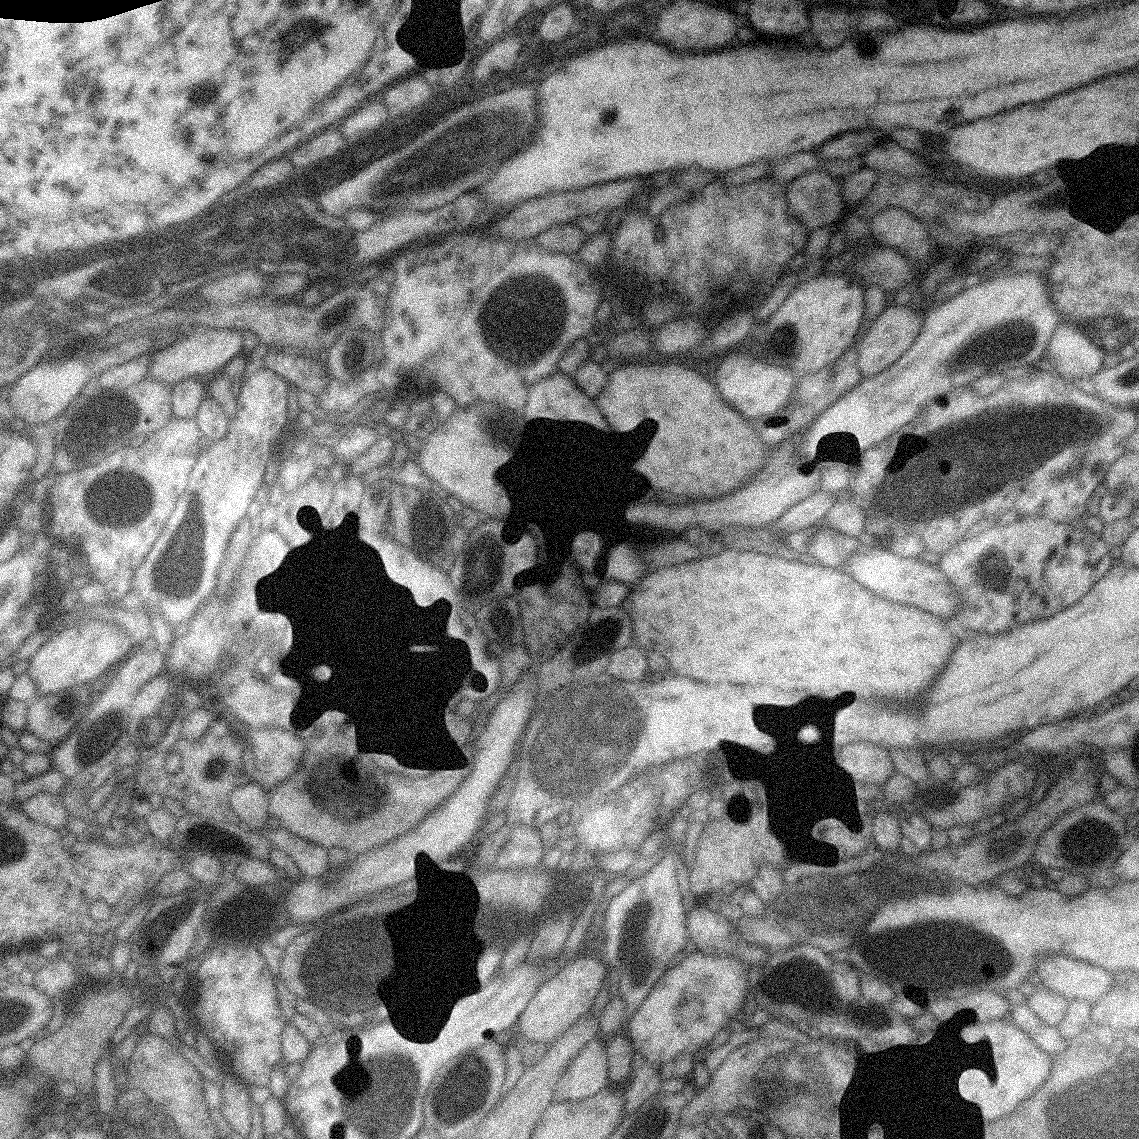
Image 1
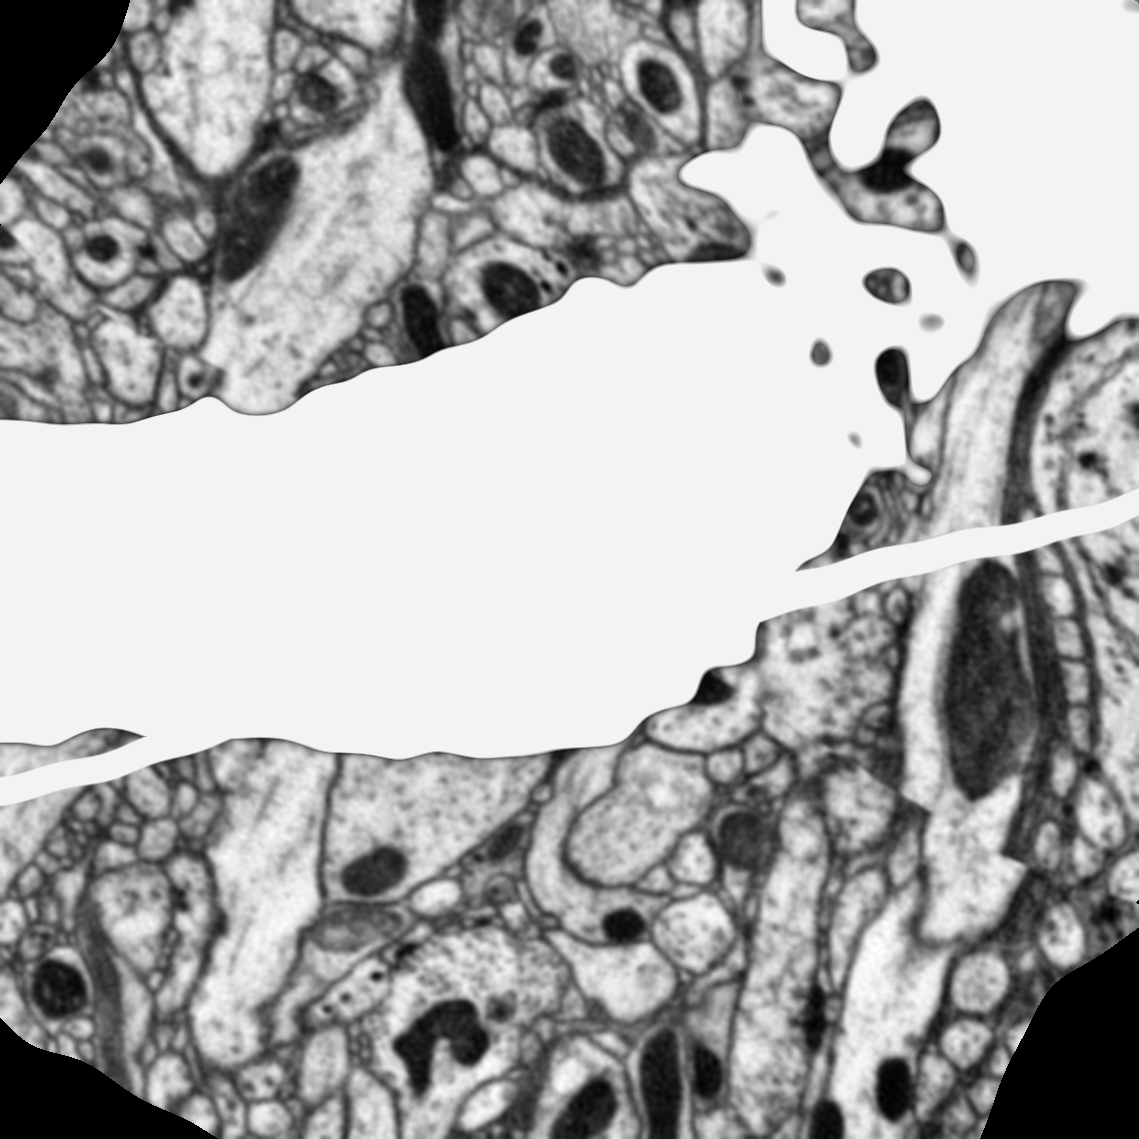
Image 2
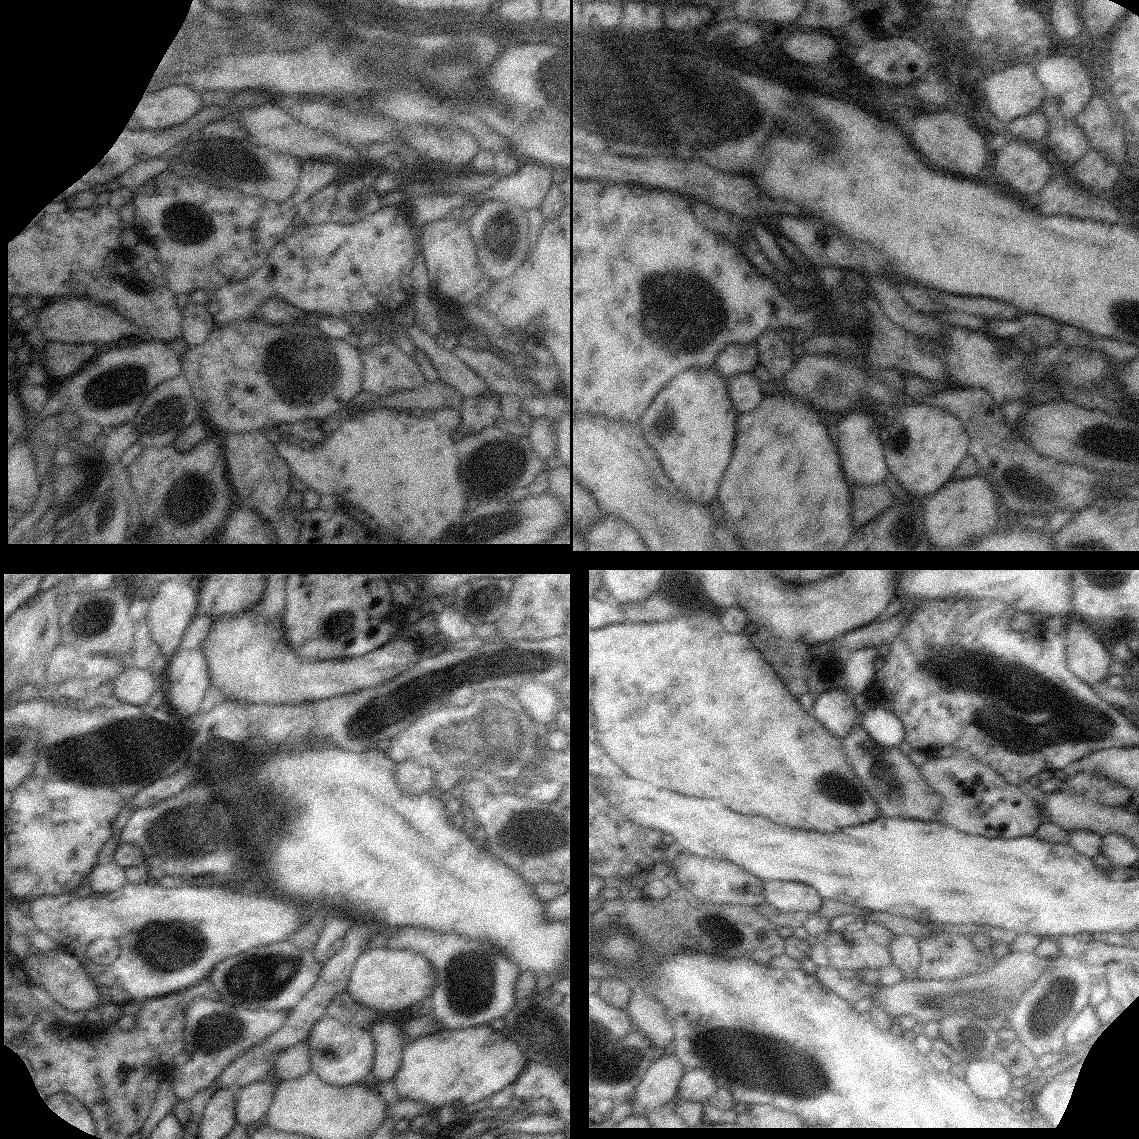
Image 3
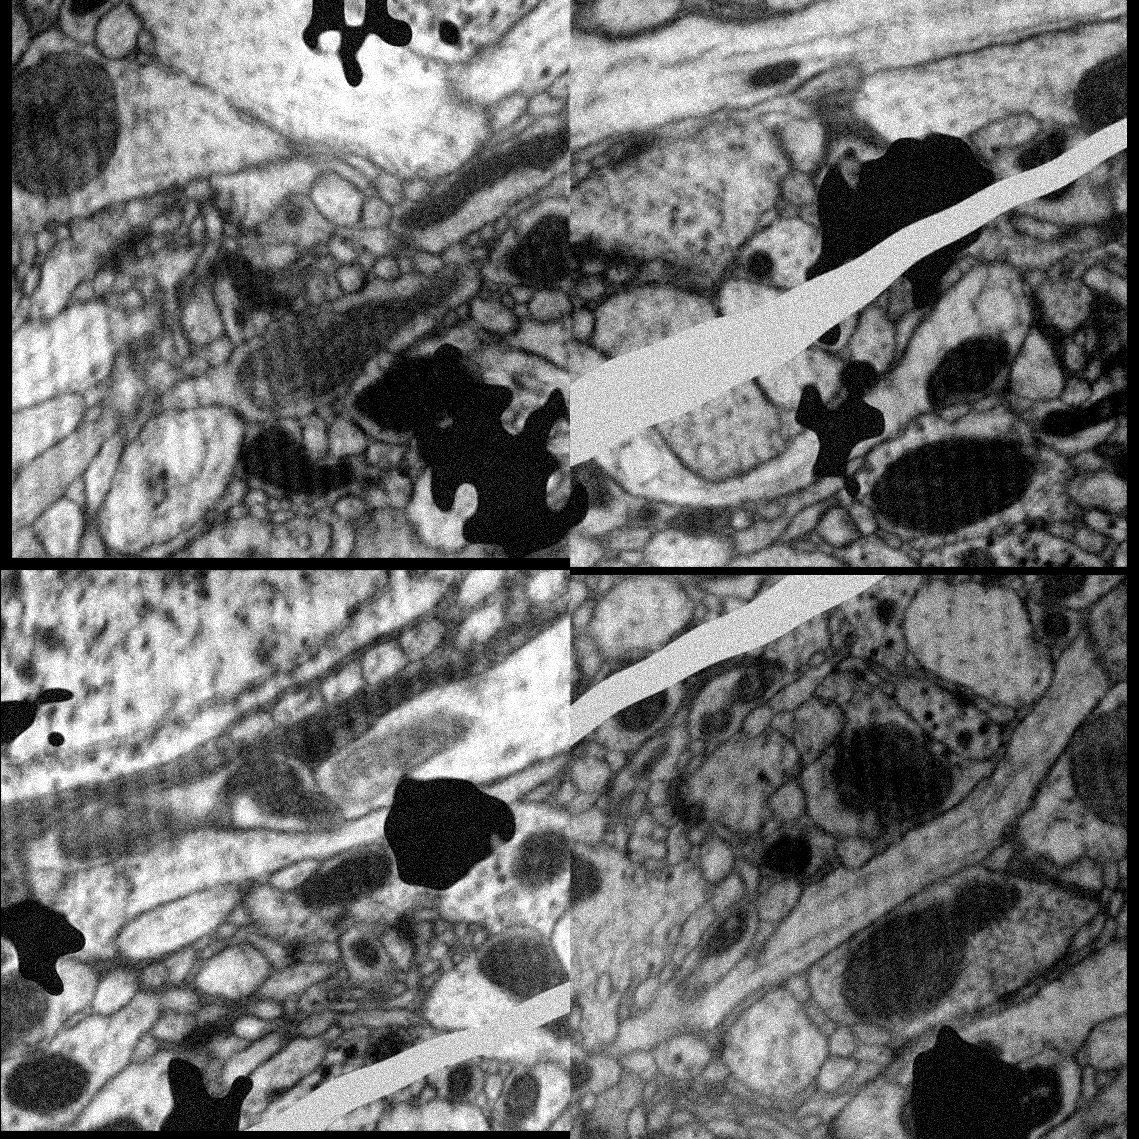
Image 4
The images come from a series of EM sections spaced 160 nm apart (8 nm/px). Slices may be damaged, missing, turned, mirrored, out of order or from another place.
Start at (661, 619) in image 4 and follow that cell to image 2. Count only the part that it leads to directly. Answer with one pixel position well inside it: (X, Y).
(717, 16)

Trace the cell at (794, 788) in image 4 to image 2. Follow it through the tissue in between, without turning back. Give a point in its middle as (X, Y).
(516, 148)

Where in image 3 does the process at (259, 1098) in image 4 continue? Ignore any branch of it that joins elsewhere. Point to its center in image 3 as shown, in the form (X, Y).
(389, 369)

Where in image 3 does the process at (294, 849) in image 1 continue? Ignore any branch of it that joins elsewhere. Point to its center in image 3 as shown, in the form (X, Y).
(186, 691)

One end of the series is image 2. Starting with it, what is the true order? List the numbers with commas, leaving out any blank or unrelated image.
2, 3, 1, 4

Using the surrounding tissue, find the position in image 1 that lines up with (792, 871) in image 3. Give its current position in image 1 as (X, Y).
(851, 732)

